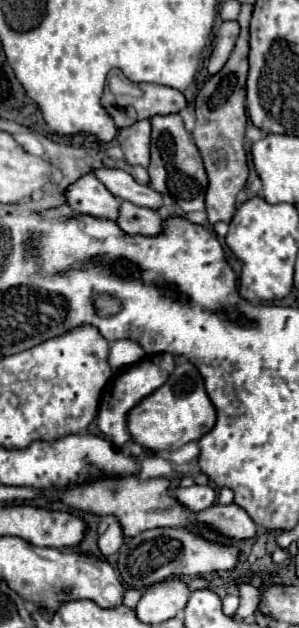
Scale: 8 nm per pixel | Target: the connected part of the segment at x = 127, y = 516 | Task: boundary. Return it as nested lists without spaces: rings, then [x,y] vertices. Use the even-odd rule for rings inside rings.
[[[136,475],[102,479],[96,483],[68,489],[60,495],[60,499],[78,511],[90,511],[96,515],[114,515],[122,523],[124,535],[128,537],[134,537],[154,527],[188,527],[192,517],[192,513],[180,507],[178,501],[170,495],[168,479],[148,479],[144,483],[140,483]]]

